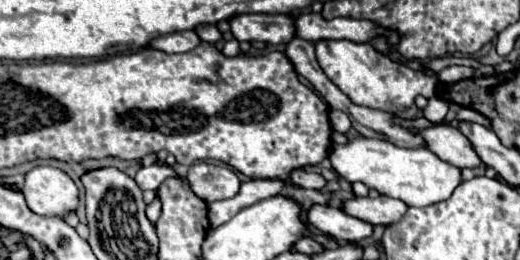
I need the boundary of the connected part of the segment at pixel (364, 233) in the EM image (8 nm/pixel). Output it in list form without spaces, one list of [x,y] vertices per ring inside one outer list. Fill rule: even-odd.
[[[327,205],[309,207],[305,217],[311,227],[315,227],[317,231],[321,231],[333,239],[339,239],[339,241],[355,243],[355,241],[361,241],[361,239],[373,235],[373,225],[369,225],[361,219],[349,217],[341,209],[333,209]]]

